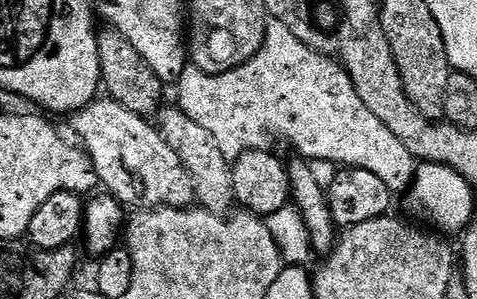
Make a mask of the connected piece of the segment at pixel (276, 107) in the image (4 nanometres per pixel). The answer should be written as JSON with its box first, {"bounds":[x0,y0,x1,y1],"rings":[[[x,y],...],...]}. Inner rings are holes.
{"bounds":[175,19,415,194],"rings":[[[270,19],[265,26],[265,41],[260,50],[257,51],[251,59],[243,66],[239,66],[230,72],[224,72],[218,76],[207,74],[198,68],[187,66],[183,70],[180,80],[175,85],[177,91],[176,103],[187,114],[187,118],[192,118],[195,122],[199,122],[199,126],[203,126],[203,130],[208,130],[213,137],[215,143],[219,145],[219,150],[223,150],[223,158],[227,158],[230,162],[238,160],[245,152],[251,150],[259,150],[264,148],[266,150],[272,149],[273,143],[276,140],[286,140],[291,147],[294,148],[298,157],[304,158],[310,162],[318,162],[317,160],[326,160],[329,164],[337,164],[336,166],[344,166],[347,168],[358,168],[359,170],[371,170],[371,174],[376,174],[387,185],[390,192],[394,194],[404,193],[406,189],[412,185],[413,174],[415,171],[415,159],[408,152],[407,147],[403,146],[403,142],[388,130],[387,126],[375,118],[374,114],[367,109],[363,104],[359,94],[356,93],[355,86],[351,82],[351,78],[341,67],[340,63],[334,57],[324,56],[315,50],[311,50],[311,46],[303,46],[303,42],[299,42],[299,38],[295,38],[295,34],[291,34],[291,30],[287,30],[287,26],[283,26],[283,22]]]}

